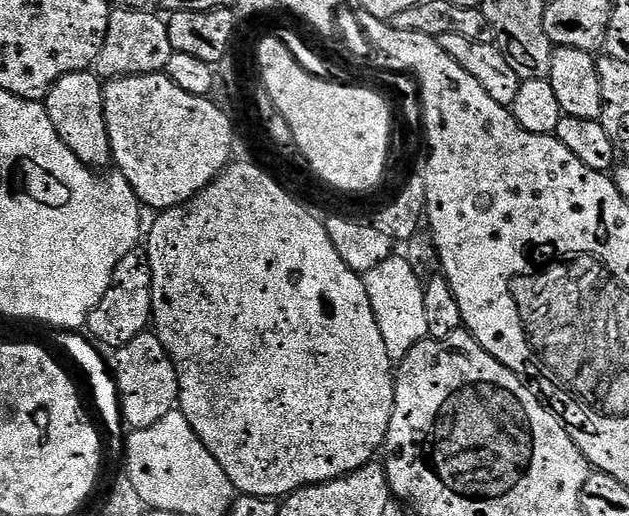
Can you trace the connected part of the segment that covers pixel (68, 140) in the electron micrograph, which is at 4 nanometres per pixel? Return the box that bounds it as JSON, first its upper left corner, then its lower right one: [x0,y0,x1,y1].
[44,70,114,169]

